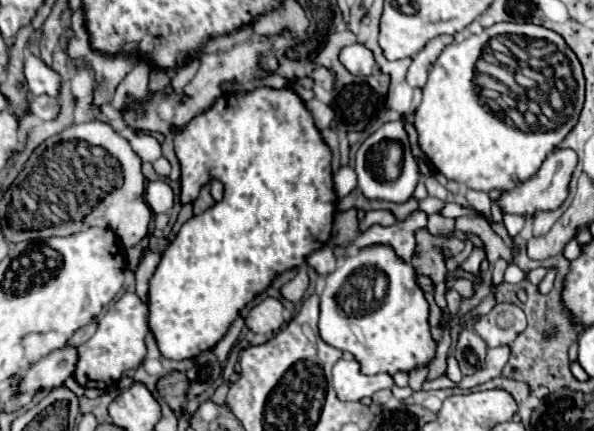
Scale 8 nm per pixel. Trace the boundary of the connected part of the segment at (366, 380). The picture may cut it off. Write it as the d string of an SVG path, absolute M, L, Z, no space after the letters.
M339 359L333 365L333 385L341 401L361 401L381 389L391 389L395 383L389 375L361 375L357 361Z

